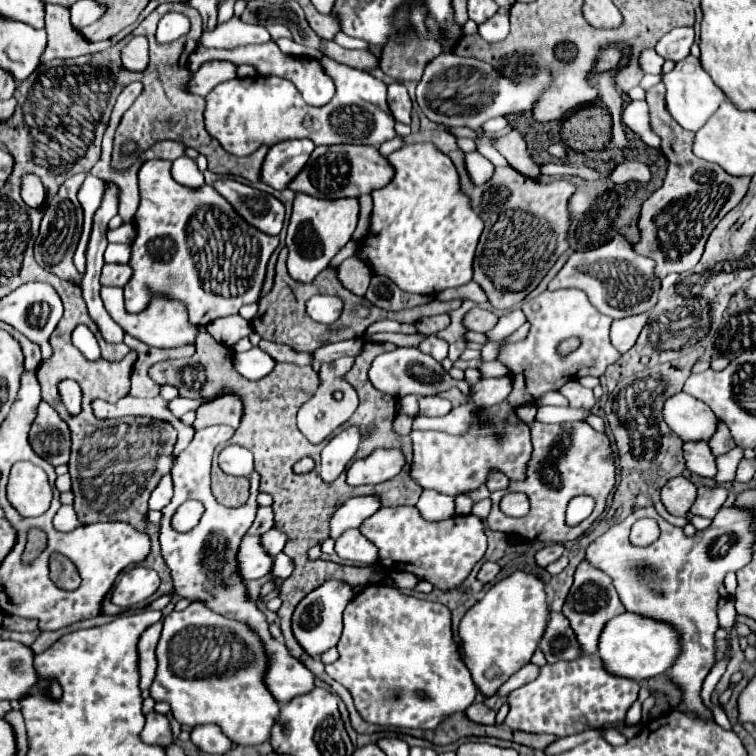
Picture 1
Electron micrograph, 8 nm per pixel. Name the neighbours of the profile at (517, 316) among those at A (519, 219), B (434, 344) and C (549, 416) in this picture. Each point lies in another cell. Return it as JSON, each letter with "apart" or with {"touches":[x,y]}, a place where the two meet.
{"A":{"touches":[511,308]},"B":"apart","C":"apart"}

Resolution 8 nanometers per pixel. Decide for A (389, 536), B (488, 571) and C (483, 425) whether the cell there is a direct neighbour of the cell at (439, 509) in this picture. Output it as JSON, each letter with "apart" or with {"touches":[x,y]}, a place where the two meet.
{"A":{"touches":[428,519]},"B":"apart","C":{"touches":[440,491]}}

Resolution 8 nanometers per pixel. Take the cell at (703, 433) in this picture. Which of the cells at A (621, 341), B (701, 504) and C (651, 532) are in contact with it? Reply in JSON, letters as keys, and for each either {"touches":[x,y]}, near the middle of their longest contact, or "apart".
{"A":"apart","B":"apart","C":"apart"}

